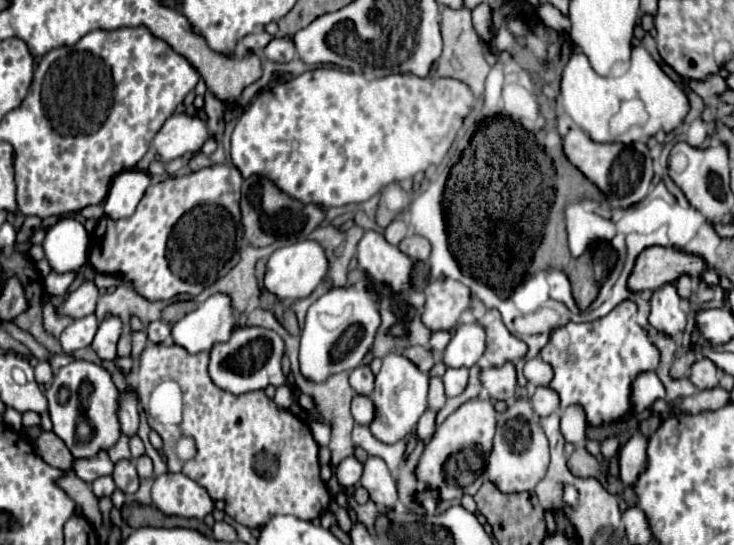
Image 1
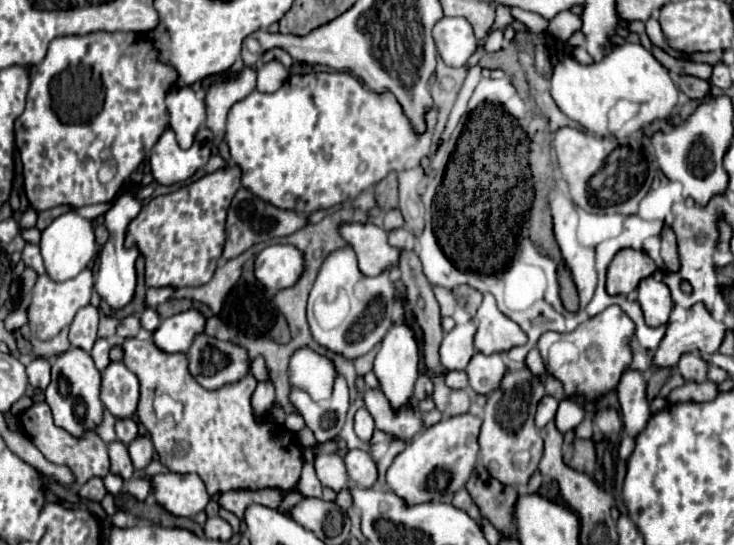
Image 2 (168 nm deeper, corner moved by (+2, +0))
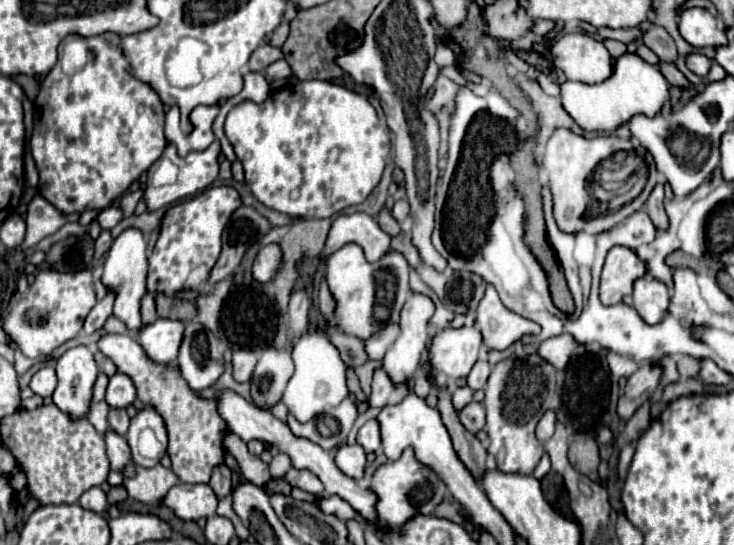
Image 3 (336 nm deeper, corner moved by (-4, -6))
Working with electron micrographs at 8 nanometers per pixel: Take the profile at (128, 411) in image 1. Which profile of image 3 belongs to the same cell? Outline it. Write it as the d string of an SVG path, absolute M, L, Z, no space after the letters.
M115 373L109 379L109 387L105 395L105 401L109 403L109 407L127 409L129 405L135 403L135 399L137 399L137 391L135 391L135 385L131 383L131 377L123 373Z

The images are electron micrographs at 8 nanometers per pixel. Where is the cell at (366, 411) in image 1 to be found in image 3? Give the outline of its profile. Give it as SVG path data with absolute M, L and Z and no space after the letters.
M369 419L357 433L357 443L367 451L375 453L381 447L381 437L379 437L379 423L377 419Z

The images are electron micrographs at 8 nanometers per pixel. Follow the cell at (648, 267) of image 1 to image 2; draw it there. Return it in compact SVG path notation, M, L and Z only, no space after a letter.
M621 249L607 267L607 293L627 295L637 287L637 281L653 275L657 265L643 253L635 249Z

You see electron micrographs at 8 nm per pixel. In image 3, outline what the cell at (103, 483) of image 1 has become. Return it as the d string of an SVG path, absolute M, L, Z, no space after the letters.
M93 487L93 489L89 489L81 495L79 503L81 503L83 509L89 509L89 511L95 511L95 513L101 515L107 509L107 495L101 487Z

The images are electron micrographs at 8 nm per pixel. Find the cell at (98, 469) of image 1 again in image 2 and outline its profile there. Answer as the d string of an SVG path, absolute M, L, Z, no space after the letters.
M33 403L29 409L19 413L21 429L23 433L35 443L35 447L53 463L67 465L73 471L75 477L75 487L81 487L85 481L91 477L105 477L109 473L109 455L107 455L107 445L95 431L85 431L83 435L75 437L67 433L65 429L57 427L51 417L51 409L47 403Z

